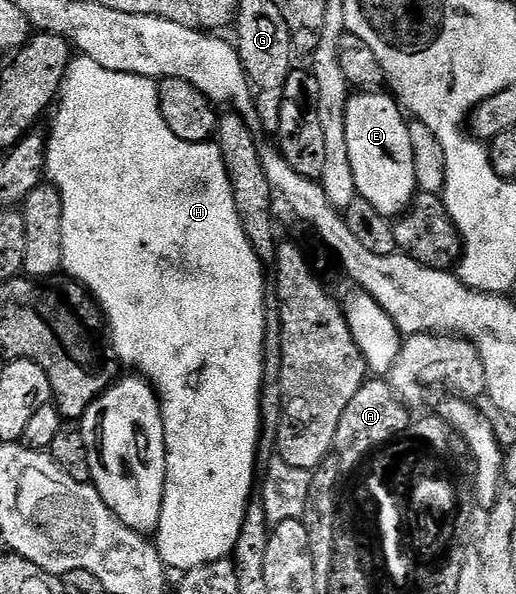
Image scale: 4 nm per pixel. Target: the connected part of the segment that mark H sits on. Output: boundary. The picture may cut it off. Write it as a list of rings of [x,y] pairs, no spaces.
[[[77,54],[69,62],[69,69],[65,75],[65,81],[61,83],[60,93],[55,101],[57,113],[53,116],[53,125],[47,131],[47,143],[45,145],[45,176],[48,183],[57,189],[63,202],[63,262],[61,267],[64,275],[74,276],[72,279],[76,283],[82,284],[89,291],[89,295],[97,301],[98,308],[103,313],[104,323],[107,325],[107,336],[111,341],[112,355],[116,356],[122,365],[130,364],[134,373],[140,374],[144,379],[150,381],[161,401],[161,417],[163,418],[163,430],[165,431],[165,461],[167,470],[165,471],[165,493],[163,494],[163,510],[159,518],[159,526],[155,533],[155,547],[157,553],[161,556],[161,562],[166,569],[181,568],[188,570],[190,568],[201,567],[205,563],[213,563],[216,560],[224,560],[232,553],[236,546],[236,540],[240,536],[241,527],[244,524],[245,512],[251,503],[249,495],[253,492],[253,475],[257,472],[259,466],[258,444],[261,440],[261,416],[260,416],[260,394],[262,384],[264,383],[264,328],[265,328],[265,294],[267,285],[265,285],[265,272],[262,260],[256,256],[247,234],[243,230],[243,222],[239,218],[239,210],[235,210],[235,198],[231,190],[231,182],[227,178],[227,170],[223,166],[223,154],[215,142],[206,142],[196,144],[195,142],[183,142],[183,138],[175,138],[163,122],[163,114],[159,110],[159,100],[157,98],[157,84],[150,77],[136,76],[135,74],[123,74],[115,70],[103,70],[99,62],[91,62],[91,58]]]

